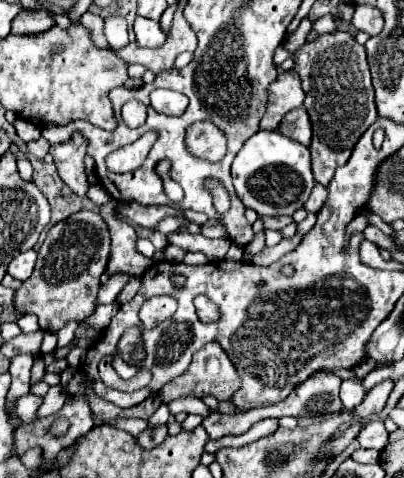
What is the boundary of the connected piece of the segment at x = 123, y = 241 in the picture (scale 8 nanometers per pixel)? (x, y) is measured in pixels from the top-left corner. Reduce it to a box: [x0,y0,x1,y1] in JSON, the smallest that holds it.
[100,200,152,276]

